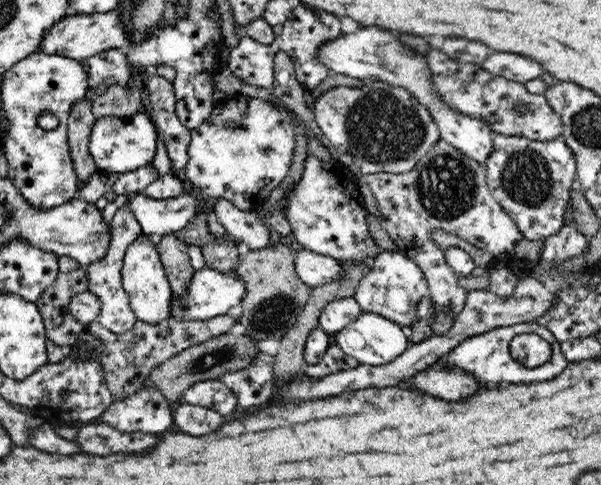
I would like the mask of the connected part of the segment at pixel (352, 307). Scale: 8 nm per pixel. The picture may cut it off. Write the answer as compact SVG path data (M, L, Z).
M345 296L339 300L332 300L321 312L318 327L334 336L357 320L362 313L362 308L354 297Z

